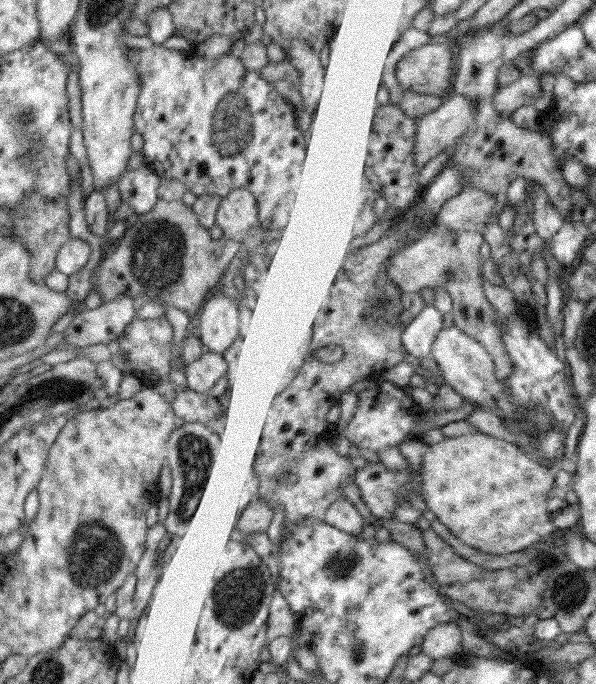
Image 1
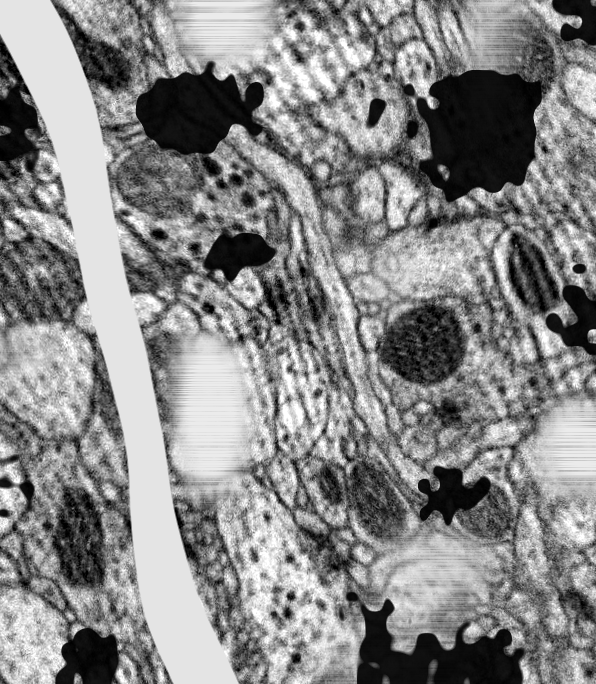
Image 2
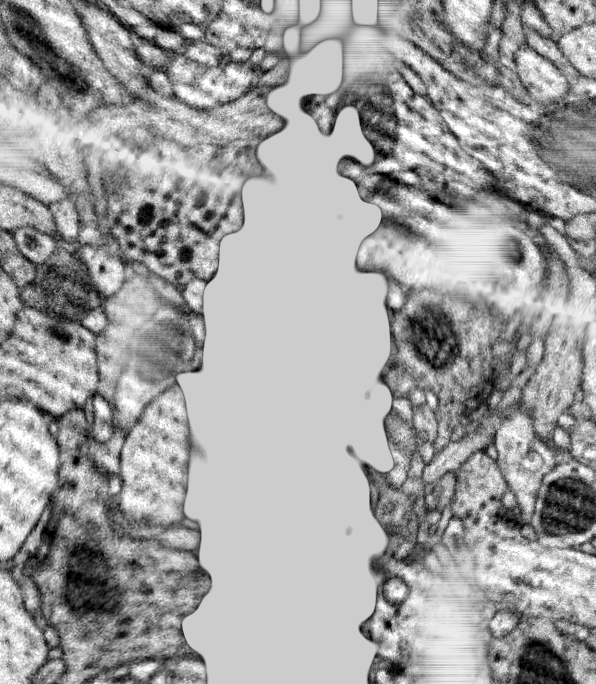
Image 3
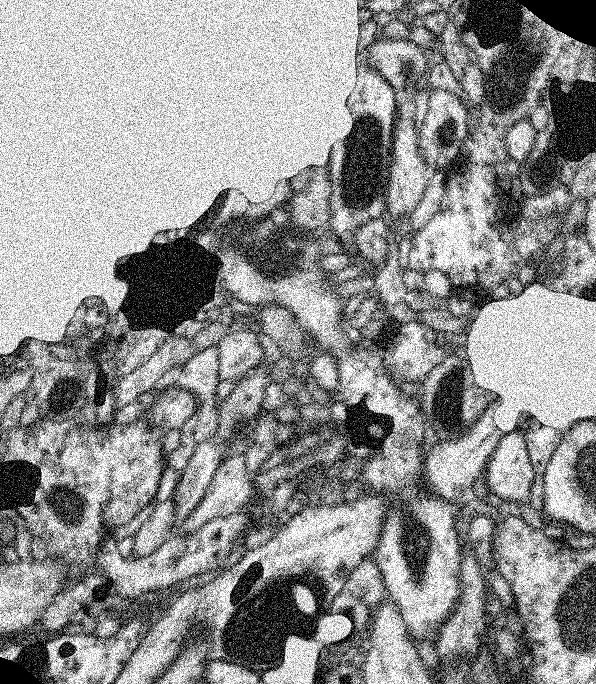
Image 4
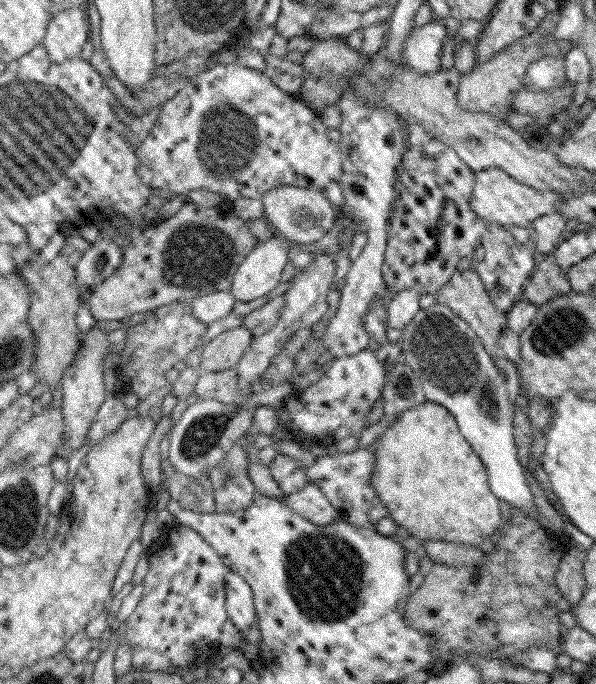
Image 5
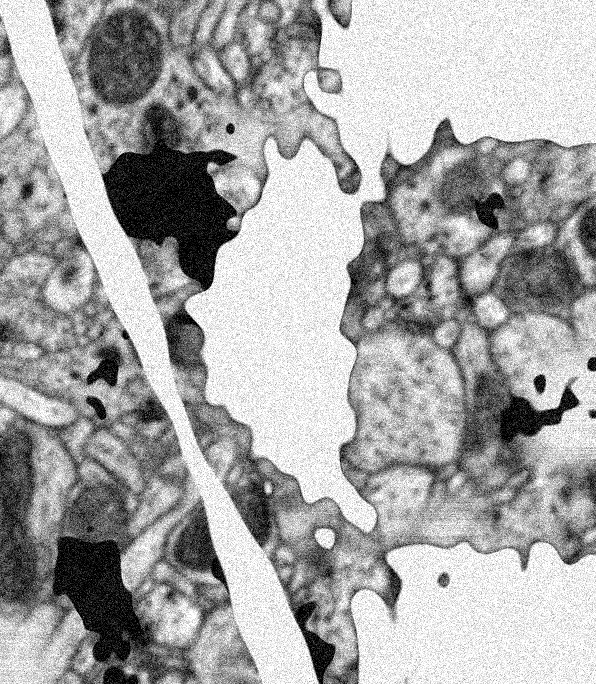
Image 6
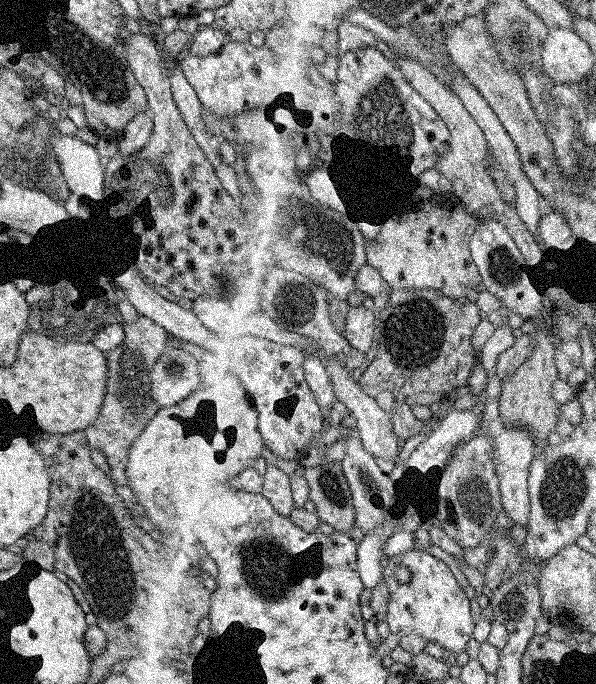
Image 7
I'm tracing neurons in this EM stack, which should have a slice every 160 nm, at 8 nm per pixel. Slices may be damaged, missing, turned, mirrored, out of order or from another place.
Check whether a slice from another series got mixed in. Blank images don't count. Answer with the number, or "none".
4

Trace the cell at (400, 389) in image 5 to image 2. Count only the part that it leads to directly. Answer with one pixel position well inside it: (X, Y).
(222, 317)

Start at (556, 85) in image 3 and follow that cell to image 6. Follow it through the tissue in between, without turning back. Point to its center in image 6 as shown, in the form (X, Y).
(2, 112)

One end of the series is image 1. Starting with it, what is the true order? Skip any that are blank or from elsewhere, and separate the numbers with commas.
1, 5, 3, 7, 2, 6

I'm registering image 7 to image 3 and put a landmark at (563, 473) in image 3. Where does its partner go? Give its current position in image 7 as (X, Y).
(553, 442)

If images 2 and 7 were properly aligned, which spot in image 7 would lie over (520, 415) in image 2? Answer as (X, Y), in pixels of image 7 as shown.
(505, 388)

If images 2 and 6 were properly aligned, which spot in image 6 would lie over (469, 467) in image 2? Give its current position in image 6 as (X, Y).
(118, 464)

